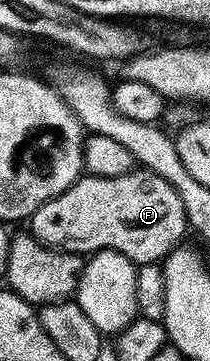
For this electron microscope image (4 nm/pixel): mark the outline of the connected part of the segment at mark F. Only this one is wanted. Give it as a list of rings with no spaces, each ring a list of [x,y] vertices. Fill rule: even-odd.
[[[135,169],[124,173],[120,177],[96,177],[95,175],[83,174],[68,189],[64,189],[64,193],[60,193],[56,197],[52,197],[52,201],[48,201],[44,205],[40,205],[40,209],[36,209],[36,213],[30,216],[28,220],[29,230],[33,233],[41,243],[45,243],[47,247],[69,251],[76,255],[89,257],[96,251],[115,251],[124,257],[131,259],[135,265],[144,263],[158,263],[165,260],[166,256],[183,242],[182,239],[188,235],[188,224],[186,222],[186,214],[184,213],[184,201],[180,201],[180,193],[176,193],[176,189],[172,189],[172,185],[168,185],[168,181],[164,181],[164,177],[160,177],[154,171],[145,169]]]

